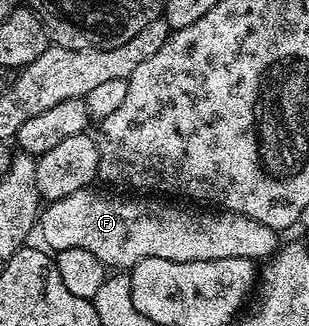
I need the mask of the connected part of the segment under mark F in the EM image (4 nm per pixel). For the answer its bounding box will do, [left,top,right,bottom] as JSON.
[40,187,280,269]

